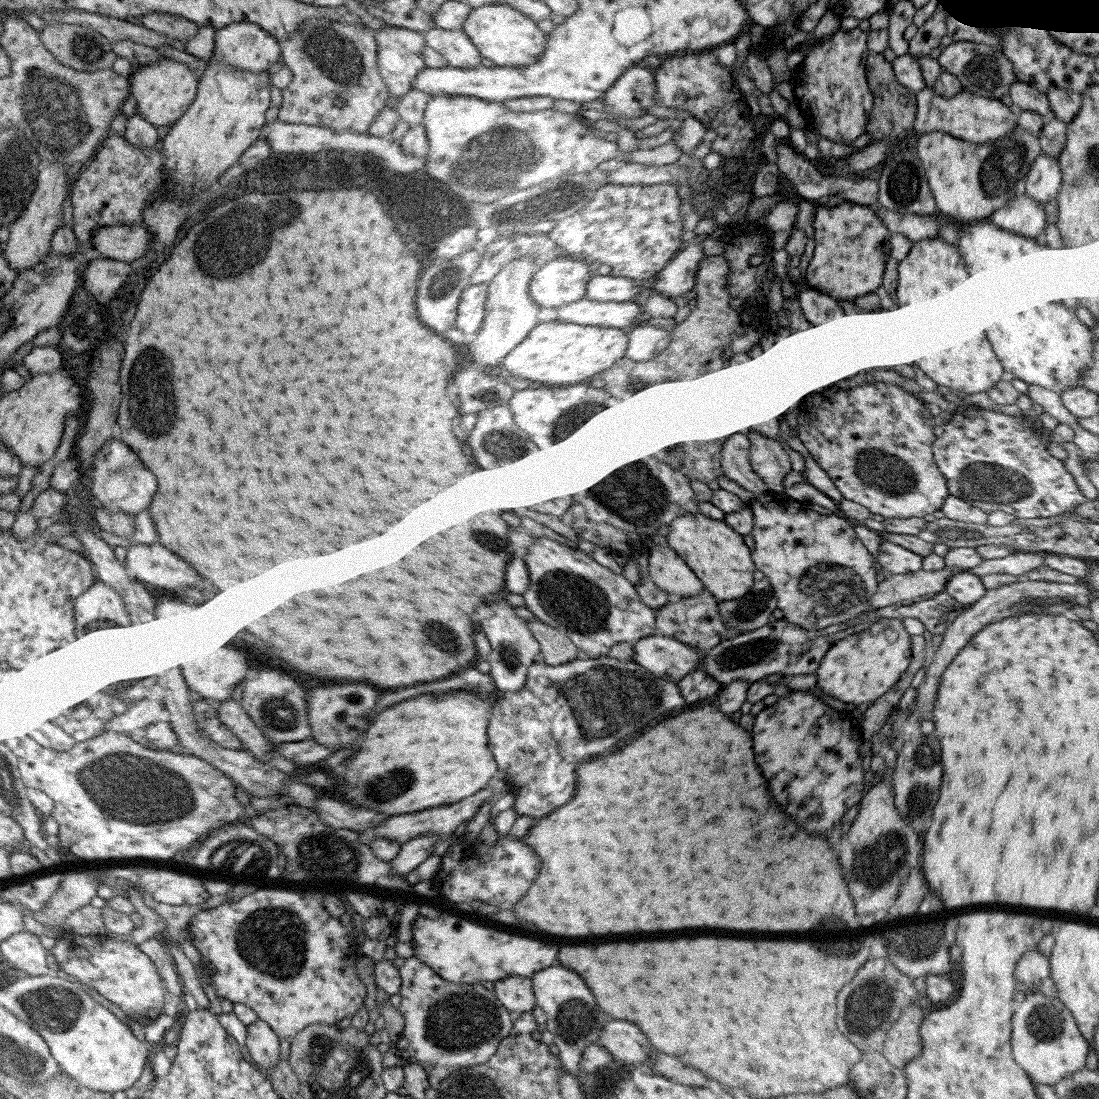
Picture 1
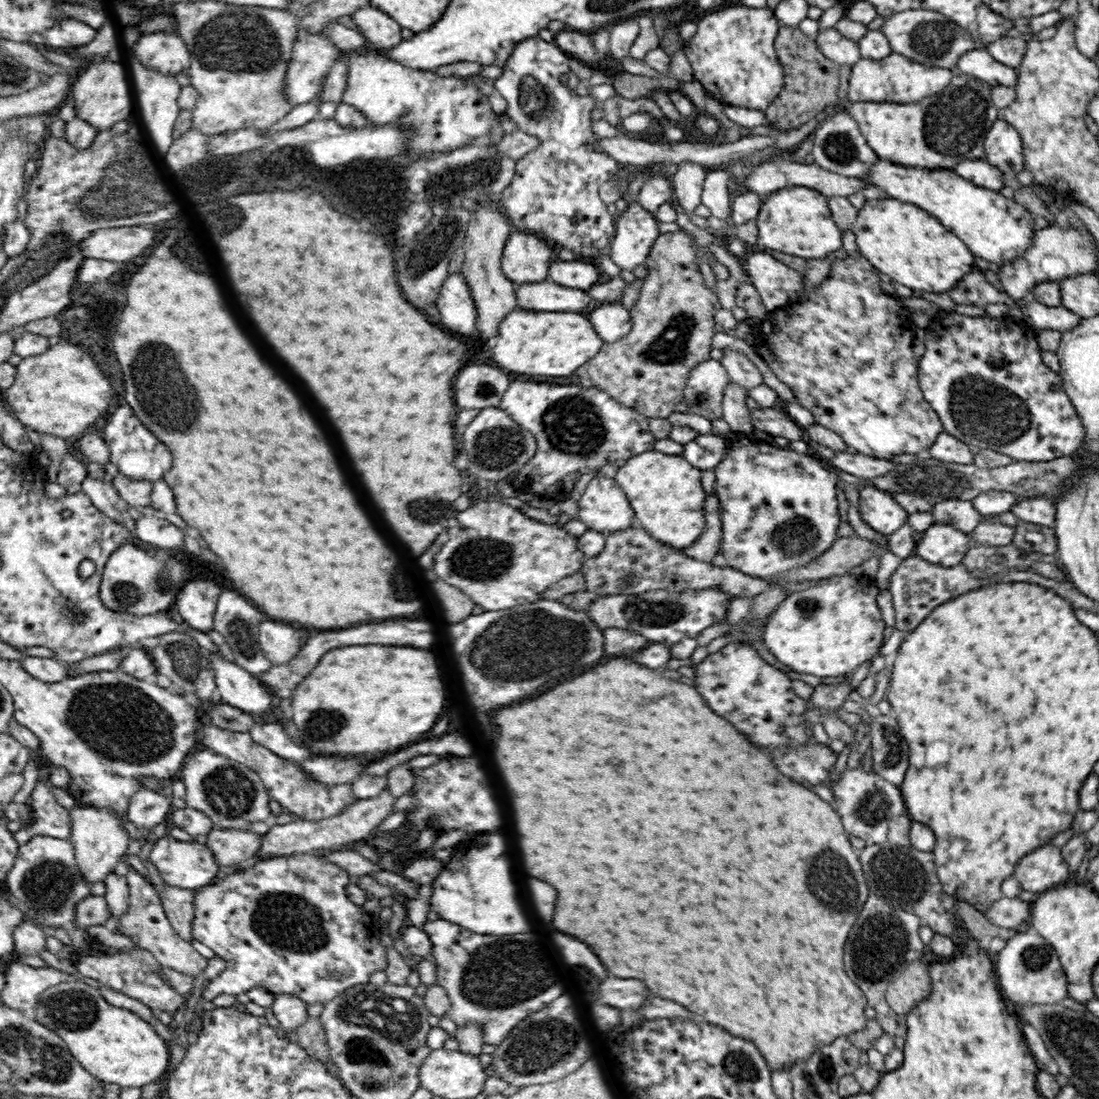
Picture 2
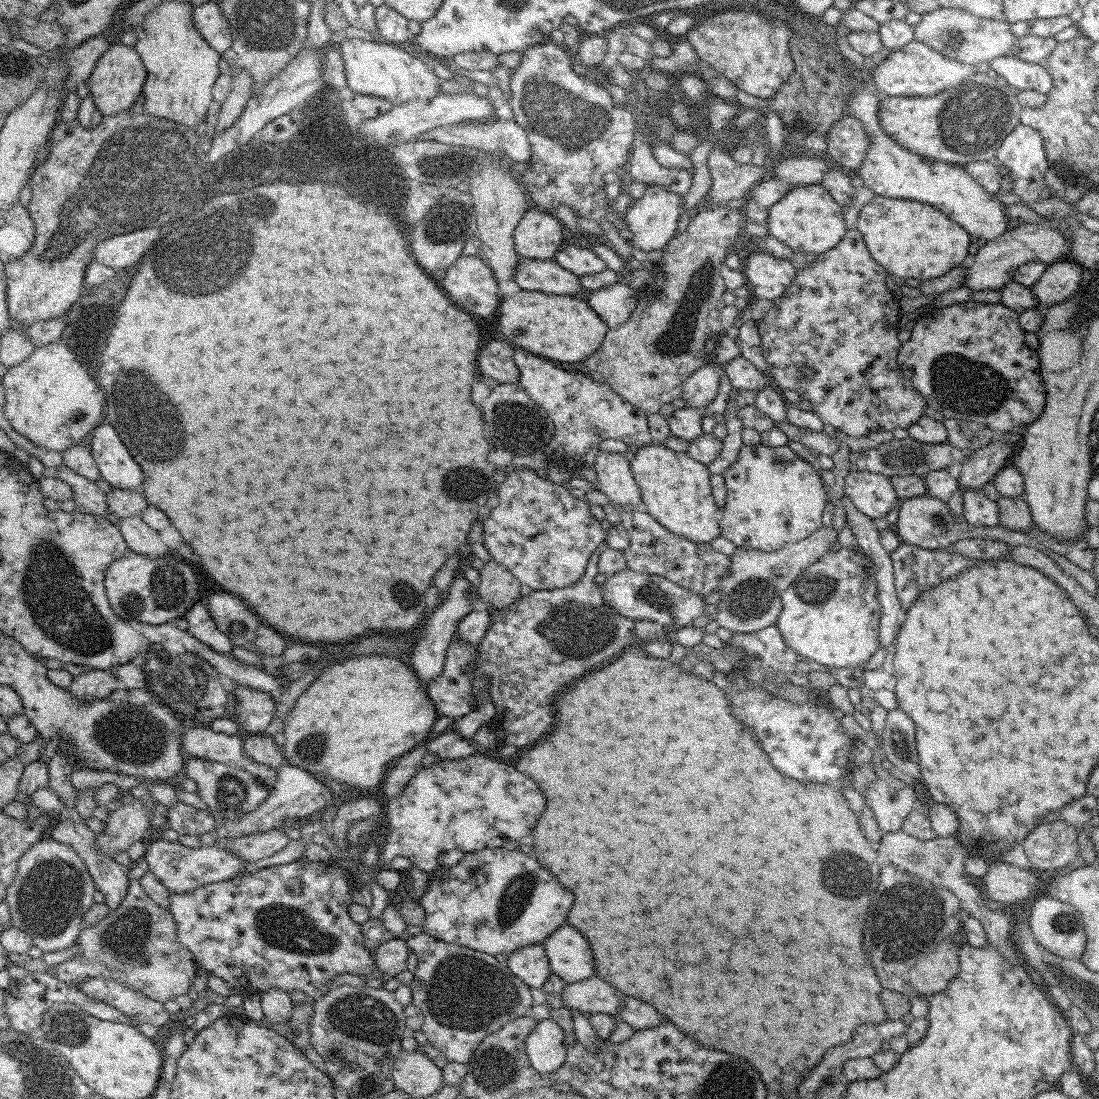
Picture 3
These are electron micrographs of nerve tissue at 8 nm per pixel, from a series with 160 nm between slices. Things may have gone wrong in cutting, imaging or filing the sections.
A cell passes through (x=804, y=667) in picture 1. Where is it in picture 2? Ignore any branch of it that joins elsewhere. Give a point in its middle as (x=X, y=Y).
(x=666, y=617)

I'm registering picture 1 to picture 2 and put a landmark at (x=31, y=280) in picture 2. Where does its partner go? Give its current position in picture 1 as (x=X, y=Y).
(x=57, y=270)

